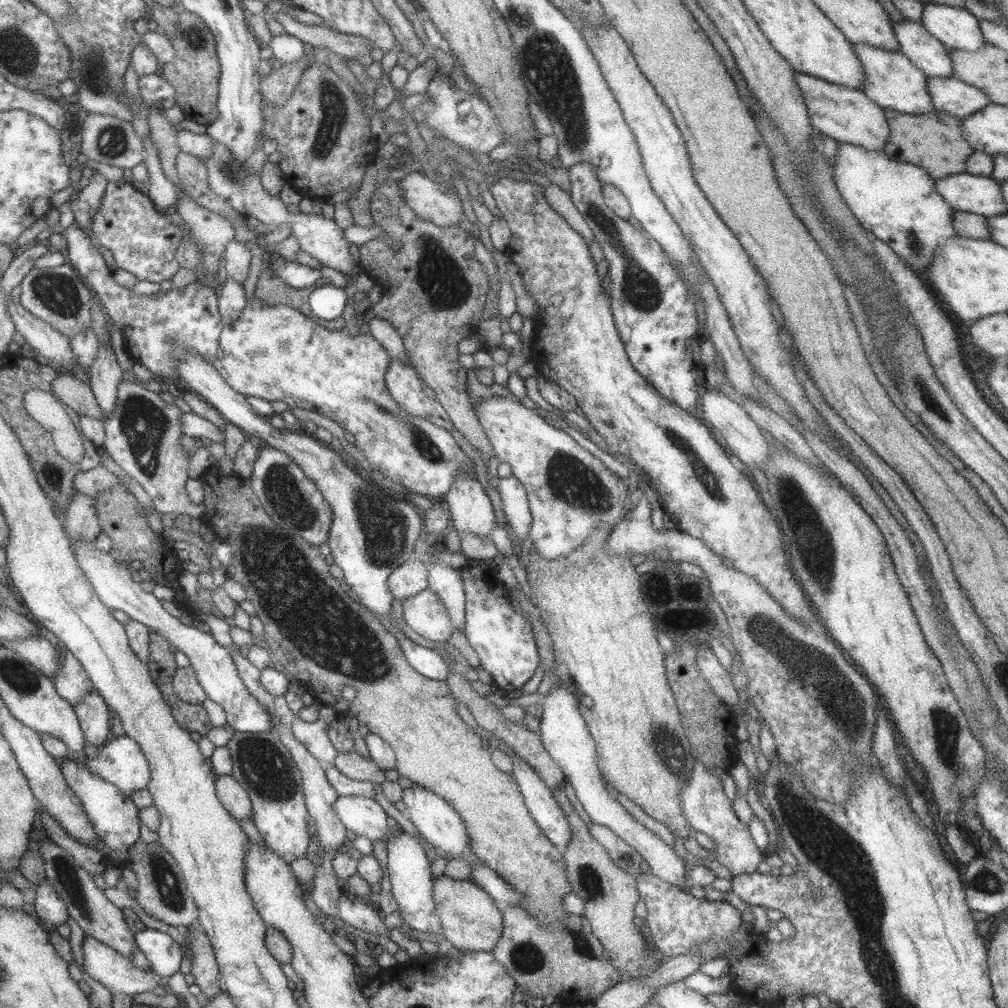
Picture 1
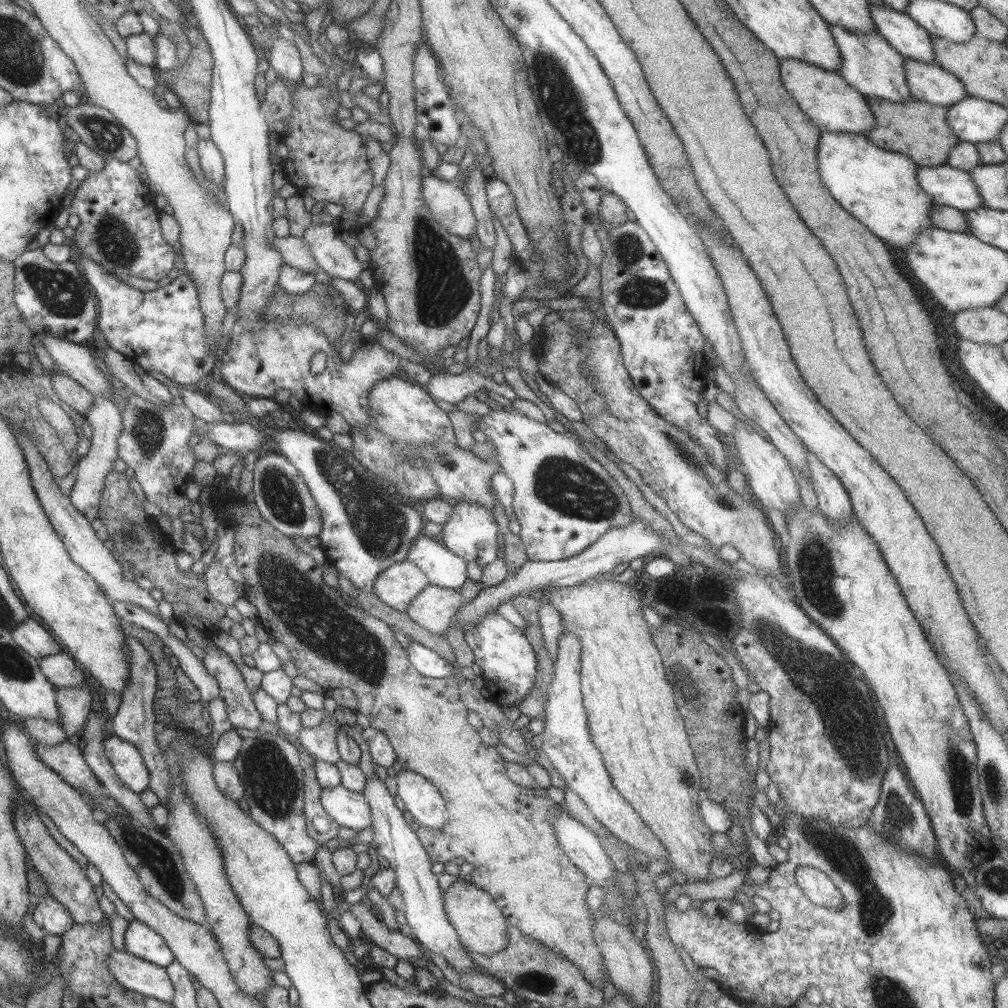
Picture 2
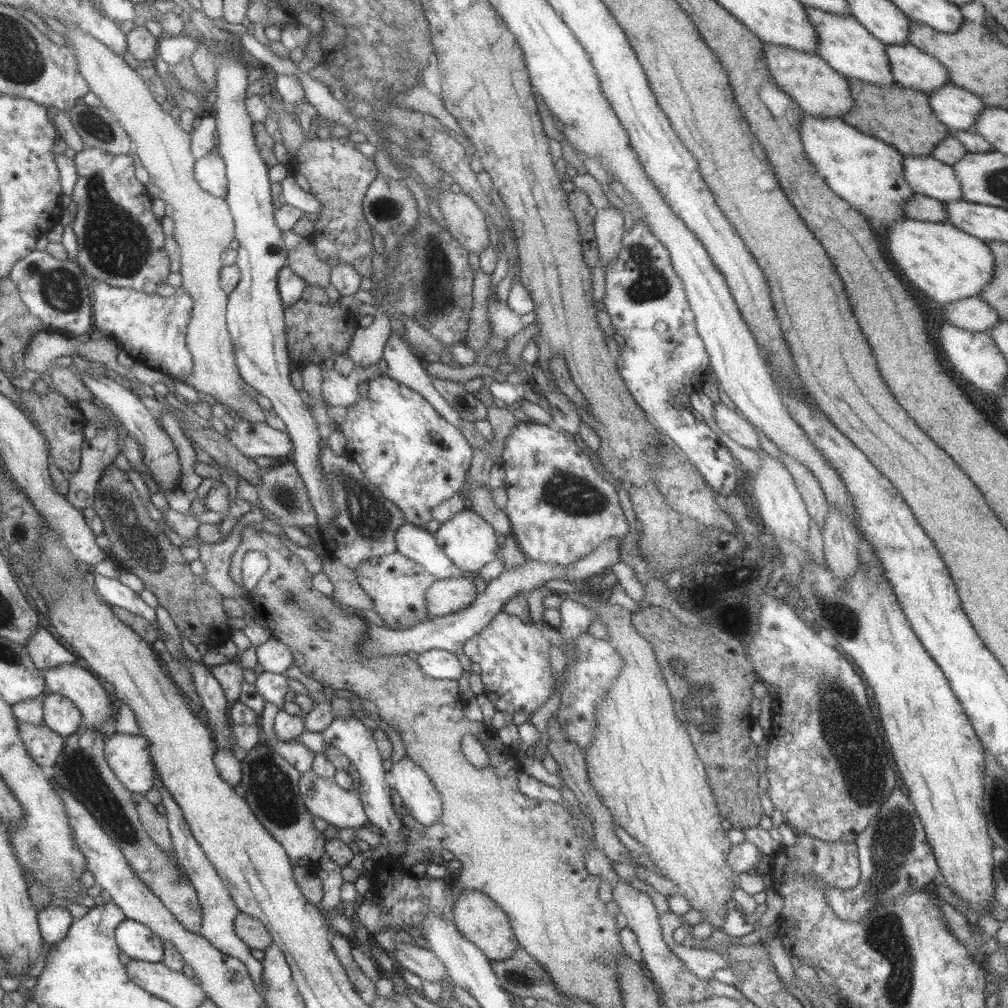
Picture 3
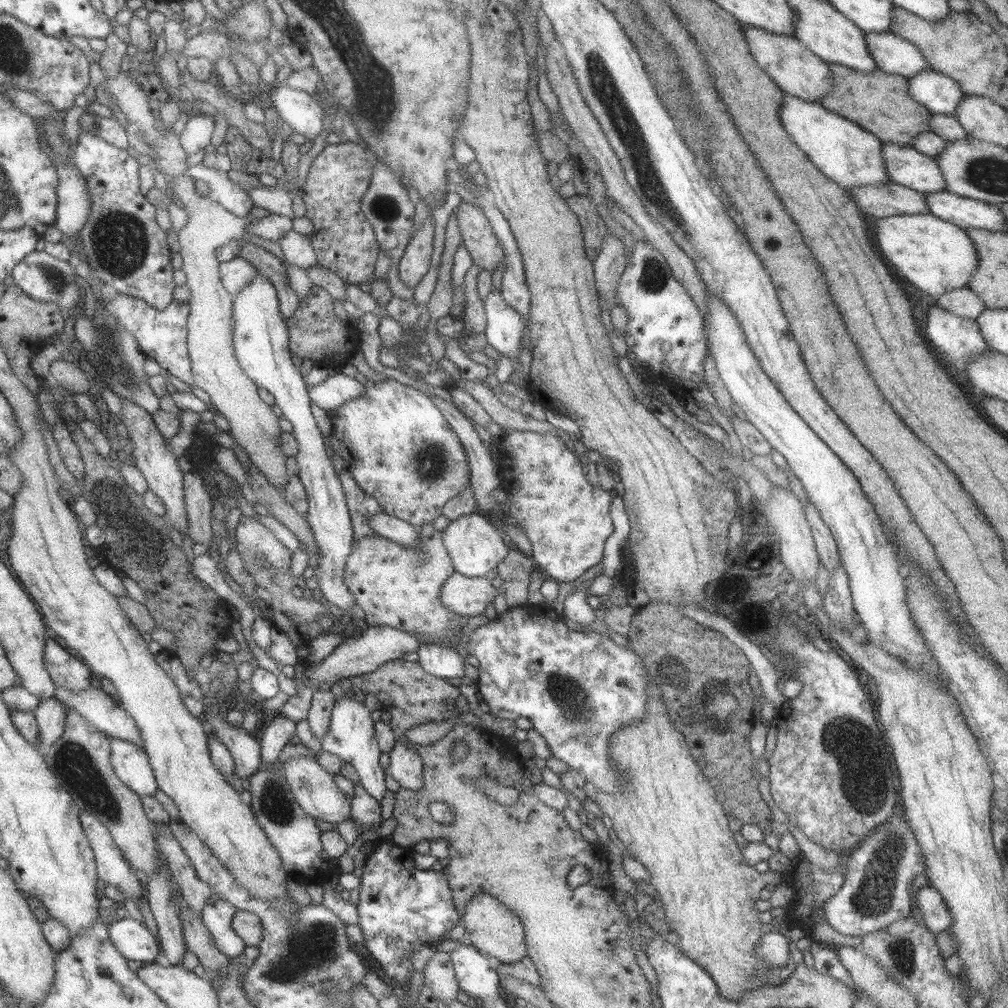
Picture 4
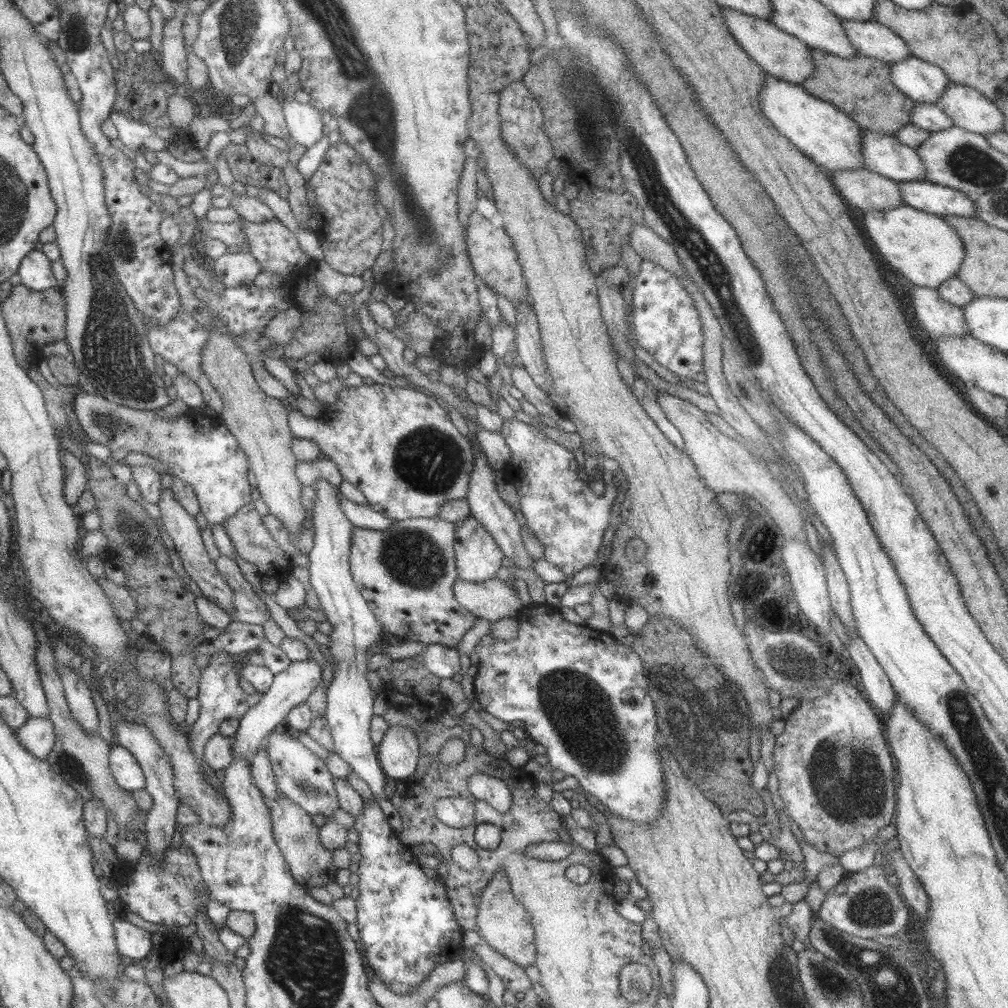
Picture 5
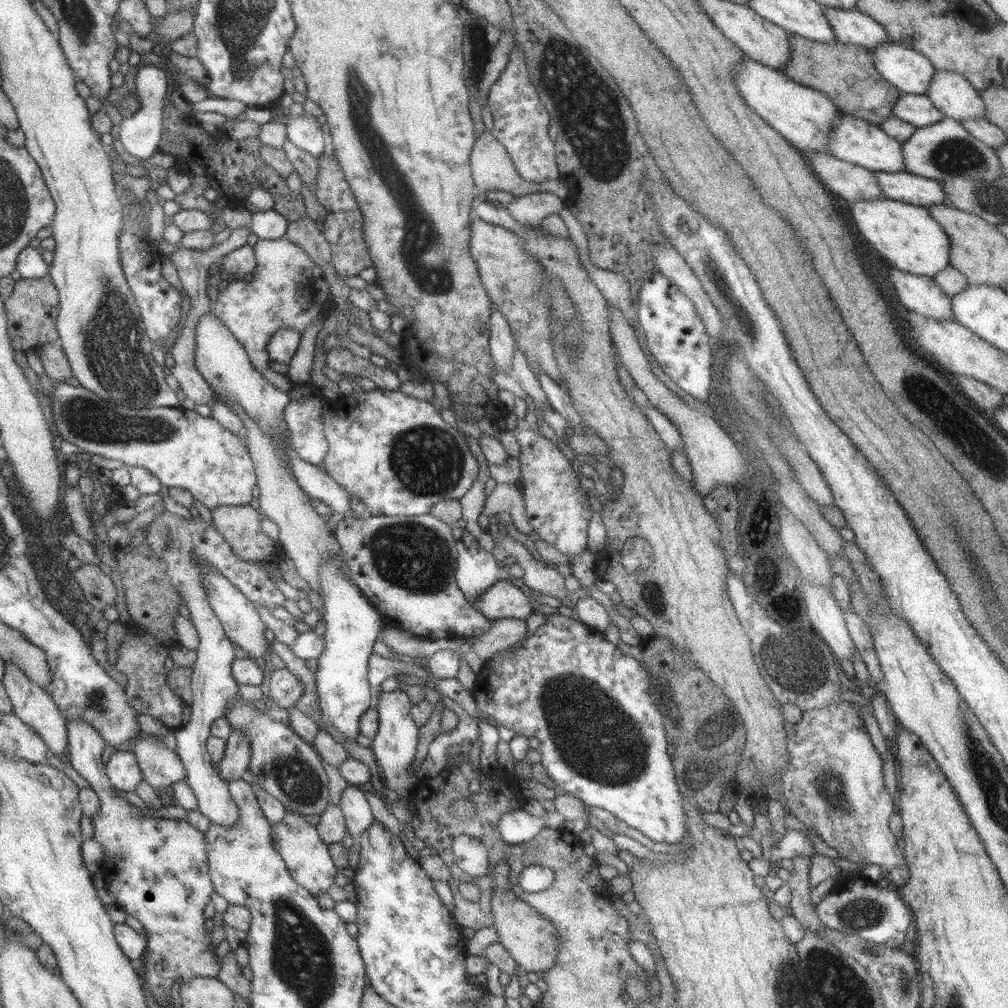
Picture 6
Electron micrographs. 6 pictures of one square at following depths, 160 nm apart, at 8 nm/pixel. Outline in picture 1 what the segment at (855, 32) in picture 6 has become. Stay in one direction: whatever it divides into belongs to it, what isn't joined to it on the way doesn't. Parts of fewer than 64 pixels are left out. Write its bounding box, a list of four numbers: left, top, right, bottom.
[926,75,991,119]

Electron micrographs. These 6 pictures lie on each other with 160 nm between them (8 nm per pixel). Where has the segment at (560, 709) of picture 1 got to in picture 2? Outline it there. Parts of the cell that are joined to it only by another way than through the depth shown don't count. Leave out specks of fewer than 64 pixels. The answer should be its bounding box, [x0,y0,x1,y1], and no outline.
[536,633,668,863]

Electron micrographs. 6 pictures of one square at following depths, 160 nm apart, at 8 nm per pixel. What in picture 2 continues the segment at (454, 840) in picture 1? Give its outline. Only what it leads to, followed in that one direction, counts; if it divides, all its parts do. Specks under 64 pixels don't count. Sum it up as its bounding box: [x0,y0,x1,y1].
[393,768,447,834]

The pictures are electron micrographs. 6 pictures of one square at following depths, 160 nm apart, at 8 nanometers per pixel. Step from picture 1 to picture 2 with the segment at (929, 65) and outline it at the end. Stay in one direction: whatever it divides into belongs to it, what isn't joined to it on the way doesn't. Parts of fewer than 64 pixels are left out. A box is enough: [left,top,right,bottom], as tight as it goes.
[868,3,935,64]

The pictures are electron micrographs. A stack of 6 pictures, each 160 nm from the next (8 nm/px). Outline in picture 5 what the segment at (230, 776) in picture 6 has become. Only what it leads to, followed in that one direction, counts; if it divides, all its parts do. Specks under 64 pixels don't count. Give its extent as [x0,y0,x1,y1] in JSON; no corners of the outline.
[230,661,321,760]

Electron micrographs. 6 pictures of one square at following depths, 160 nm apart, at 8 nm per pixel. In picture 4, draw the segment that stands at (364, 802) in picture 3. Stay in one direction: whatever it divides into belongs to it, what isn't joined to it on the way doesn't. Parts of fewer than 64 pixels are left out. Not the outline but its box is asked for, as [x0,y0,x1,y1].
[321,691,385,802]

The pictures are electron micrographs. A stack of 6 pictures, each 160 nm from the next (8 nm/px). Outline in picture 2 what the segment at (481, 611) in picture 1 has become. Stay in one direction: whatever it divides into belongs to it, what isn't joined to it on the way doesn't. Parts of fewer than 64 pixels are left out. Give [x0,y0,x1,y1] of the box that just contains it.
[464,611,536,706]

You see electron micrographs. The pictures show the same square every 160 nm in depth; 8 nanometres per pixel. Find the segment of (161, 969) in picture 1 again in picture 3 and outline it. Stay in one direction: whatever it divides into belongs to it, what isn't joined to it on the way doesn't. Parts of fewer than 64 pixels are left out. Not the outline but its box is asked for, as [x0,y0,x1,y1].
[114,920,162,963]

